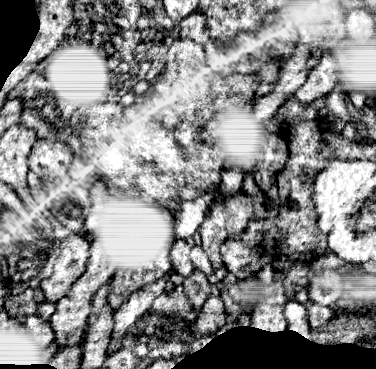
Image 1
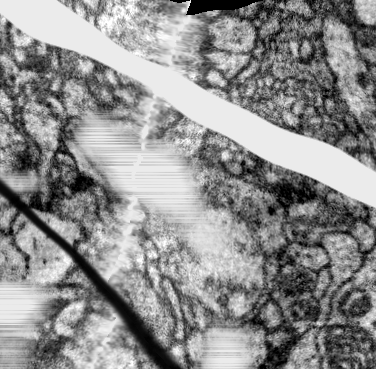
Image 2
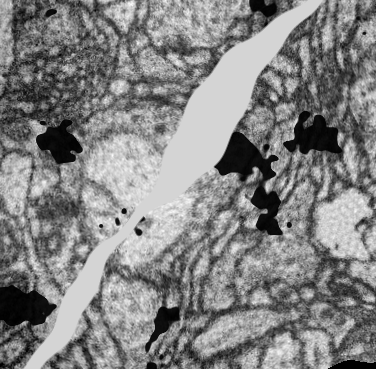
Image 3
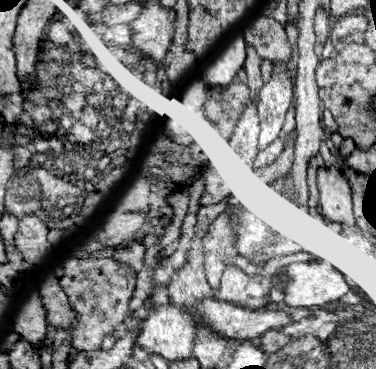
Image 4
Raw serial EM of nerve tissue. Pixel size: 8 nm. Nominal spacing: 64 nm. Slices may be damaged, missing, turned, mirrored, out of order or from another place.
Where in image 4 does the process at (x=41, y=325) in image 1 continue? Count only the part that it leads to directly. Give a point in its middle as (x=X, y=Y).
(x=25, y=364)

